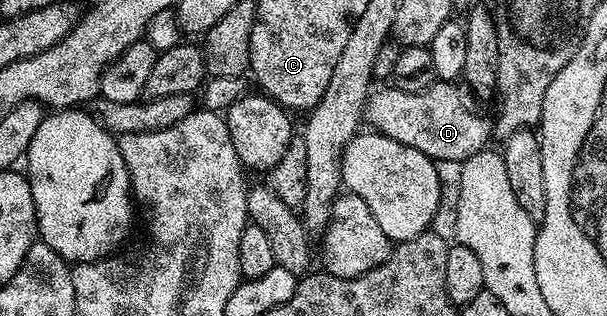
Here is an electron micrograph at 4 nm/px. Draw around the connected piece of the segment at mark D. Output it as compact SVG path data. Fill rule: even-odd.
M437 82L418 94L391 86L377 87L364 105L364 120L369 129L394 138L394 142L402 142L402 146L410 146L434 161L463 162L486 148L494 124L489 117L487 120L476 112L468 112L468 104L456 87L452 82Z

